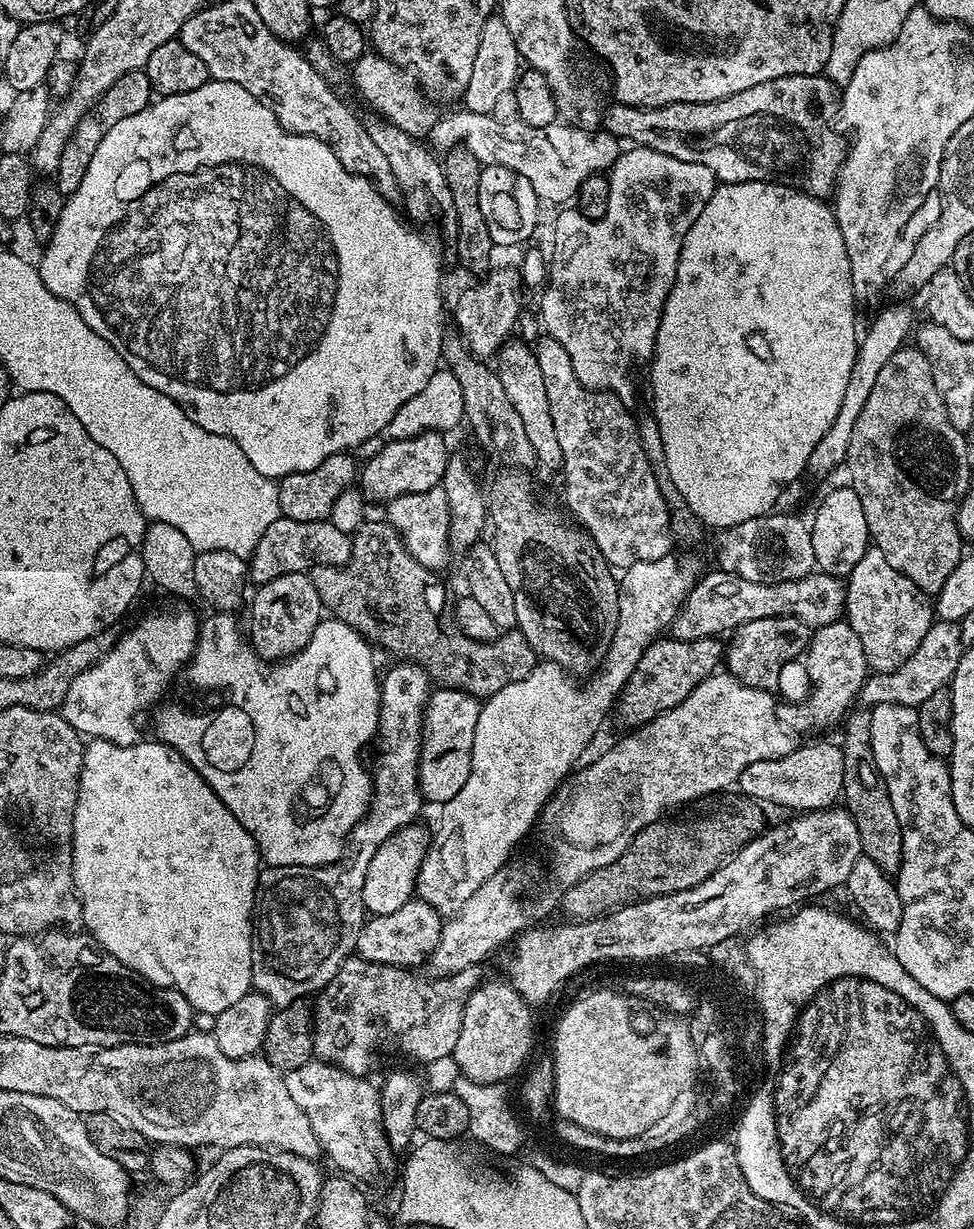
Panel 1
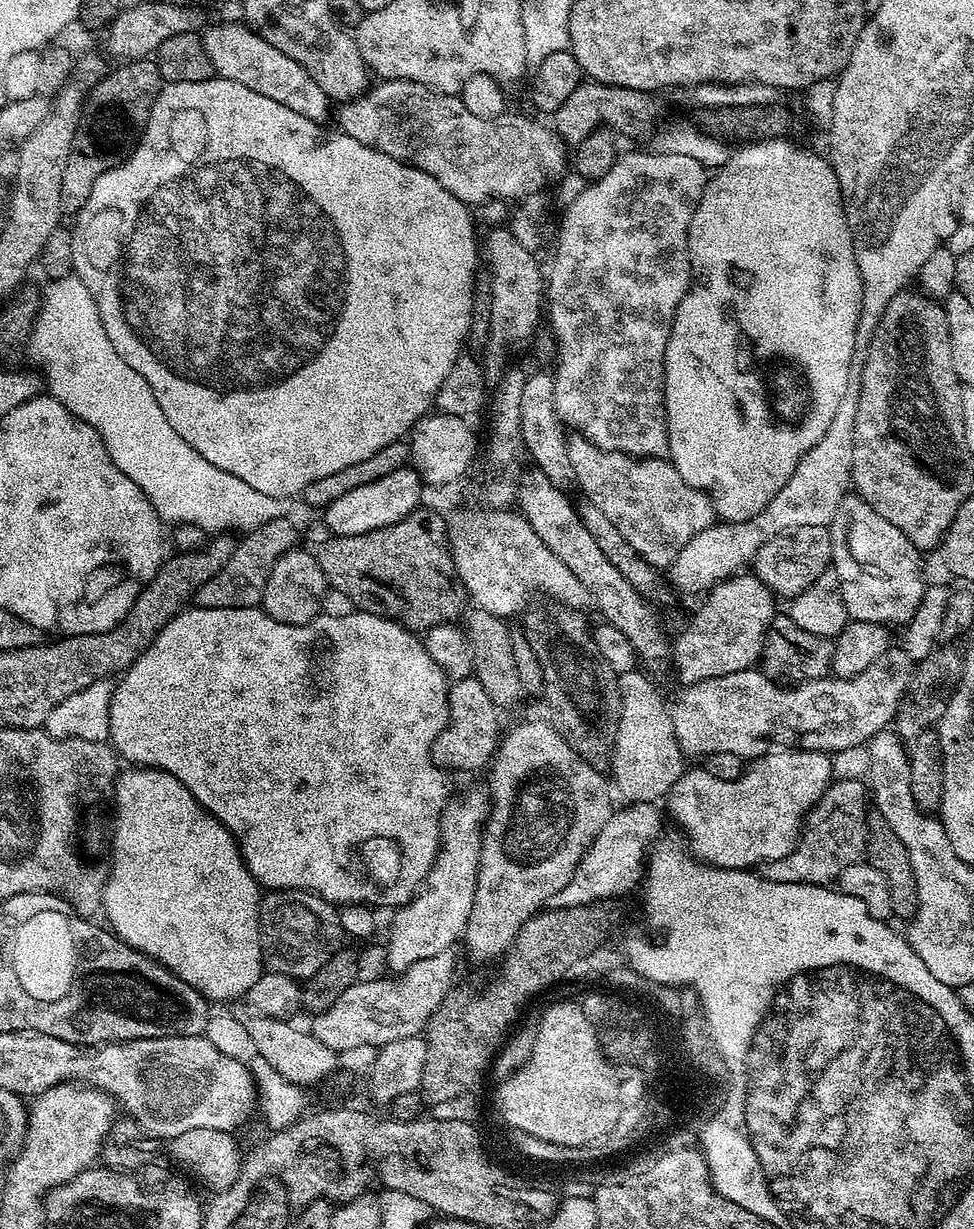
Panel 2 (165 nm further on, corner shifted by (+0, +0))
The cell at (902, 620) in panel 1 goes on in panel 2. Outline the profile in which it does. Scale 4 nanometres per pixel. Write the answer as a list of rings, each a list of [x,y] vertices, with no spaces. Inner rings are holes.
[[[849,494],[842,498],[842,502],[838,502],[838,510],[834,510],[834,518],[828,528],[830,534],[830,542],[832,543],[832,562],[831,567],[838,574],[838,582],[842,590],[842,602],[846,602],[846,610],[849,617],[853,620],[861,620],[862,622],[874,622],[875,624],[883,624],[885,626],[893,626],[892,624],[900,624],[899,626],[907,626],[910,618],[914,618],[914,610],[918,610],[918,606],[924,597],[924,589],[926,587],[926,579],[924,580],[924,564],[920,561],[922,556],[921,549],[914,546],[914,542],[910,542],[910,538],[906,538],[906,534],[902,534],[902,530],[898,530],[898,526],[894,526],[894,522],[886,522],[876,513],[861,496]]]

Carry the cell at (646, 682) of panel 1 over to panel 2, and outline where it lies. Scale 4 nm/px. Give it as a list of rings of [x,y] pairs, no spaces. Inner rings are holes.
[[[735,574],[727,580],[713,585],[700,601],[700,609],[692,616],[692,621],[680,632],[680,637],[674,640],[674,664],[680,667],[681,685],[687,686],[706,682],[706,678],[722,678],[726,674],[738,674],[747,668],[756,668],[762,650],[764,636],[768,633],[770,622],[778,614],[777,597],[755,574]]]

